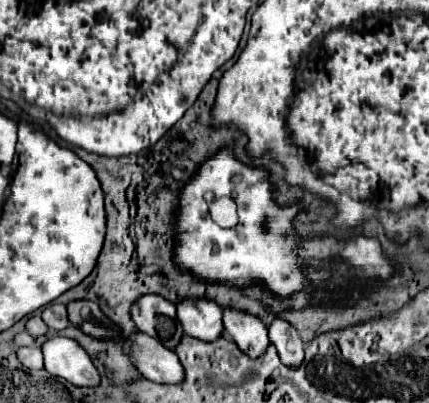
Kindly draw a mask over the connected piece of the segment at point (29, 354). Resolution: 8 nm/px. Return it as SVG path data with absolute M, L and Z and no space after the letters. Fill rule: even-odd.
M37 346L17 348L17 358L27 368L35 368L35 370L43 368L43 354L41 354L41 350Z

